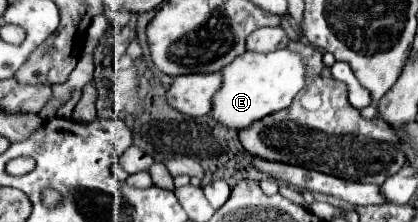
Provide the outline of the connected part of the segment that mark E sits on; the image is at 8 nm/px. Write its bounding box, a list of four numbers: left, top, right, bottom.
[212,48,306,128]

